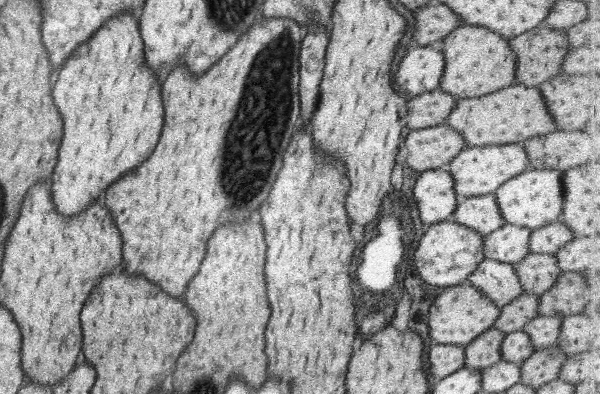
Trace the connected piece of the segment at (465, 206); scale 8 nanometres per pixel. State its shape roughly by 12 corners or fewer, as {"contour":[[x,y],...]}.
{"contour":[[493,193],[457,196],[450,219],[480,233],[504,223]]}

